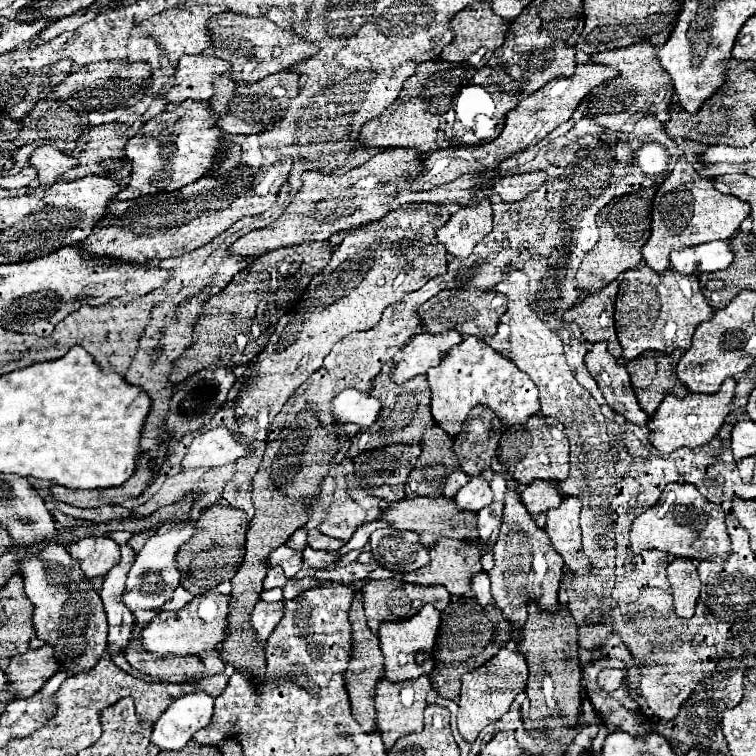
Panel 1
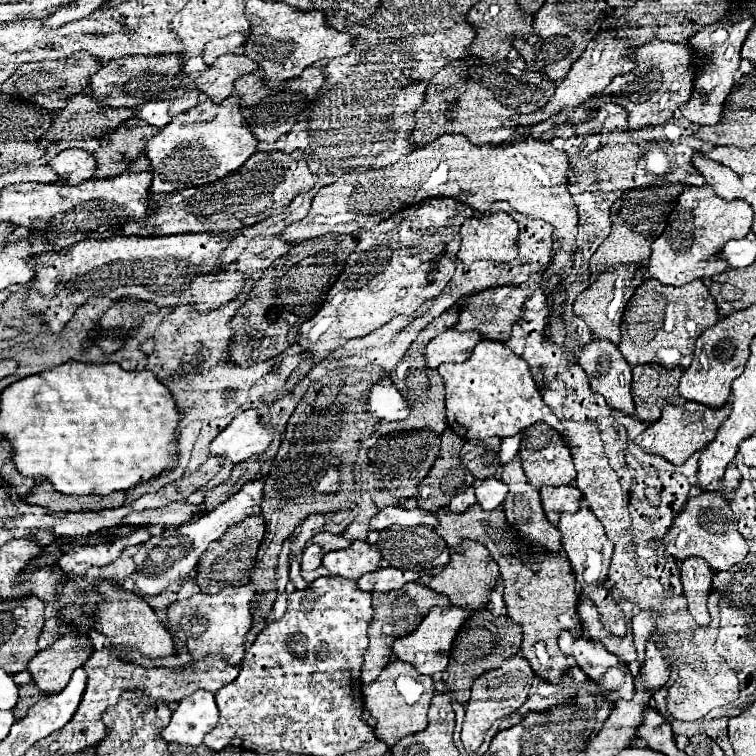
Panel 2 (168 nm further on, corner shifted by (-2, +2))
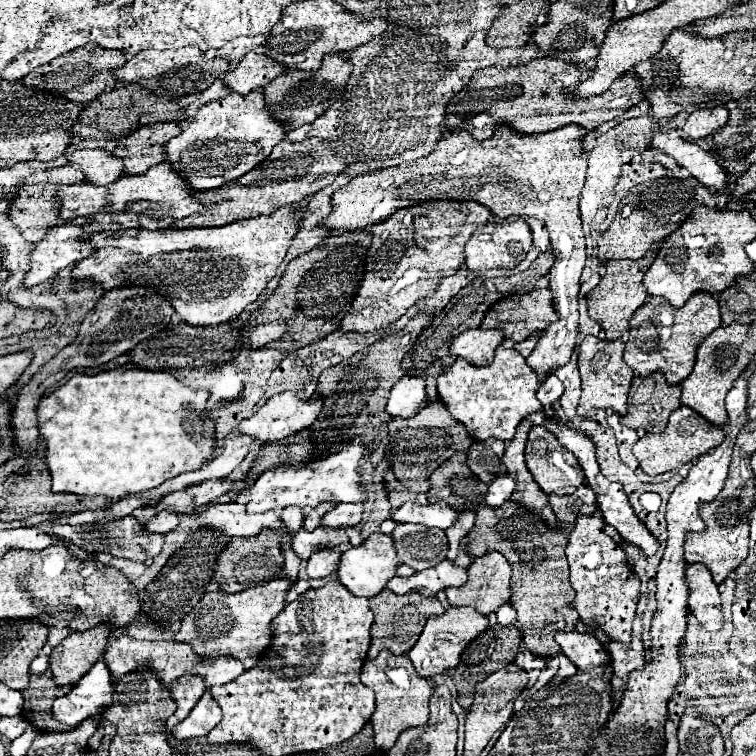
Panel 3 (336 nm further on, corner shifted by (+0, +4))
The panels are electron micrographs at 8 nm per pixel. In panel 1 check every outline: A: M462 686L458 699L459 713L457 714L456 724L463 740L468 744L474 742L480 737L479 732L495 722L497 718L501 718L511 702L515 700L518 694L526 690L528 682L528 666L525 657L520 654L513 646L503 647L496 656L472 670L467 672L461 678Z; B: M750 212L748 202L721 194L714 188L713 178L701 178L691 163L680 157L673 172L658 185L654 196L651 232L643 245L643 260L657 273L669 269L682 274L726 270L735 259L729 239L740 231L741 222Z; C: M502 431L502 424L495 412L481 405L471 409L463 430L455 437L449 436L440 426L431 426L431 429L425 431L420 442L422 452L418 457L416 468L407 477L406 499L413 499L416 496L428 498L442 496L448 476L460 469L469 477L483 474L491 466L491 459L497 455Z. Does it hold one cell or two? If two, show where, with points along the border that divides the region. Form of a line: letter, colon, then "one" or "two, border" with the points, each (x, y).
A: one
B: two, border (728, 241), (714, 239), (696, 245), (677, 248), (669, 256), (671, 268)
C: two, border (454, 437), (452, 451), (458, 459), (460, 468)

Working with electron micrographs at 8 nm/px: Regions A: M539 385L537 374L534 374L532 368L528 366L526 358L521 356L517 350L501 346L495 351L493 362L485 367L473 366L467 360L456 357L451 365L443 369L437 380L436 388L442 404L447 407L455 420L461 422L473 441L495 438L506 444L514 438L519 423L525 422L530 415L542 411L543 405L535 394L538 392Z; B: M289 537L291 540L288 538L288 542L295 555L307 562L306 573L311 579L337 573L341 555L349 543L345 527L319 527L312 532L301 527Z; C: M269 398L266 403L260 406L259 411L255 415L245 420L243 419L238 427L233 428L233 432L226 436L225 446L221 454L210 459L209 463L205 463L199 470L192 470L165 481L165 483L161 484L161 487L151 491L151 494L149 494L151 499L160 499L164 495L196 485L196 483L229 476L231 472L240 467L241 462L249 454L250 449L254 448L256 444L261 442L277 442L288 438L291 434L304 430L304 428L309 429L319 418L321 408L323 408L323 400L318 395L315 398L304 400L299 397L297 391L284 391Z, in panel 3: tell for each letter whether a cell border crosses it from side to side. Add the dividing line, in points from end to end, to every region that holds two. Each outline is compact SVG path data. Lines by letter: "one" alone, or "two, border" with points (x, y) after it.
A: one
B: two, border (345, 546), (340, 545), (326, 550), (315, 551), (307, 562)
C: two, border (238, 427), (242, 433), (251, 435), (257, 443)

